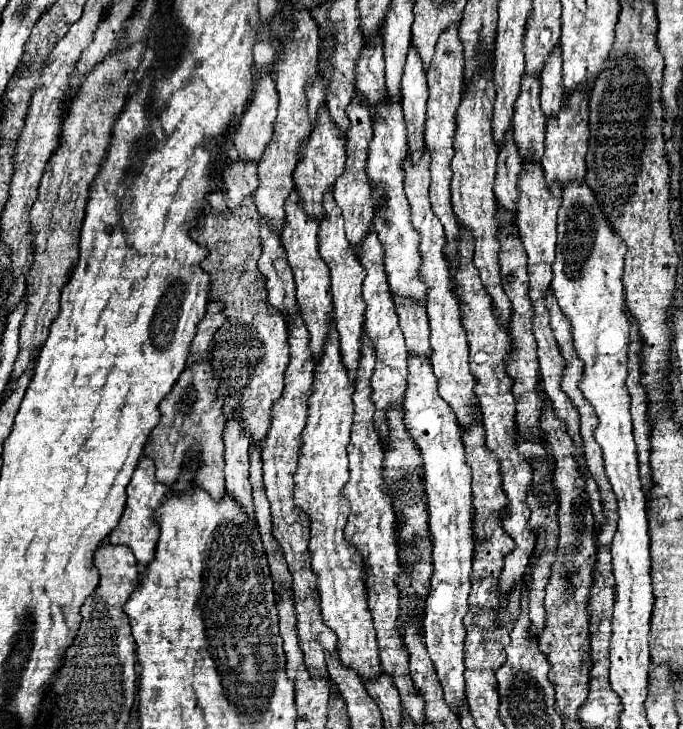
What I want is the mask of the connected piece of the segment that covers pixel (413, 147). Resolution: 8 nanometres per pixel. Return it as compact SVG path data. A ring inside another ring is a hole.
M414 47L408 49L406 67L402 75L402 109L404 121L408 129L408 147L410 157L414 161L420 159L424 147L424 121L426 121L426 73L422 67L422 59Z

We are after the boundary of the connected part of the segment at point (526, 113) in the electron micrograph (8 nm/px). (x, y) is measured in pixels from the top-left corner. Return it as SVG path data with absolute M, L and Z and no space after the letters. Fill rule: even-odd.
M524 75L512 119L512 131L524 159L540 161L544 153L544 125L546 117L540 109L540 77Z

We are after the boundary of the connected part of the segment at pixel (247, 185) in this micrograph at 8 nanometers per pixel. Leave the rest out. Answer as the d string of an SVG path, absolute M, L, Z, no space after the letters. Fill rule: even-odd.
M230 161L220 175L224 181L228 209L236 209L236 205L240 205L244 197L254 195L254 189L258 187L256 163L252 161Z

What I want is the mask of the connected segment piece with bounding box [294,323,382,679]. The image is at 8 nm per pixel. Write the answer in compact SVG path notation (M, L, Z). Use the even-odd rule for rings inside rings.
M332 323L332 329L328 331L326 343L324 343L324 353L314 369L314 387L312 395L308 399L308 425L302 431L302 455L298 459L298 471L294 479L294 503L296 509L302 511L308 521L310 521L310 563L312 571L316 573L316 591L320 595L320 607L322 607L322 619L324 623L338 635L336 649L344 665L350 669L356 669L364 679L368 677L378 677L382 673L380 659L378 659L378 645L376 645L376 629L372 623L372 615L368 609L368 595L366 595L366 583L364 583L364 573L362 573L362 557L358 555L354 561L354 547L344 539L344 525L350 515L350 505L342 497L342 487L348 481L348 455L346 447L350 443L350 427L352 427L352 393L354 393L354 383L348 379L346 367L342 363L340 355L340 343L338 343L338 331Z

